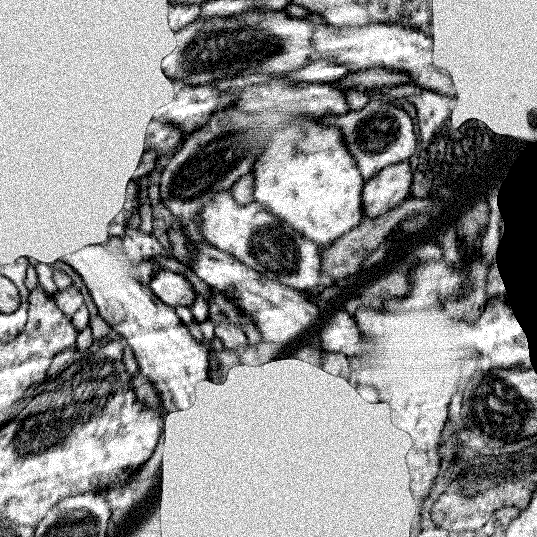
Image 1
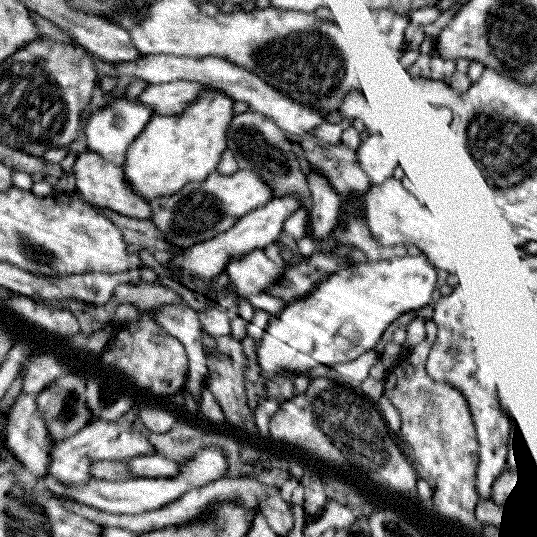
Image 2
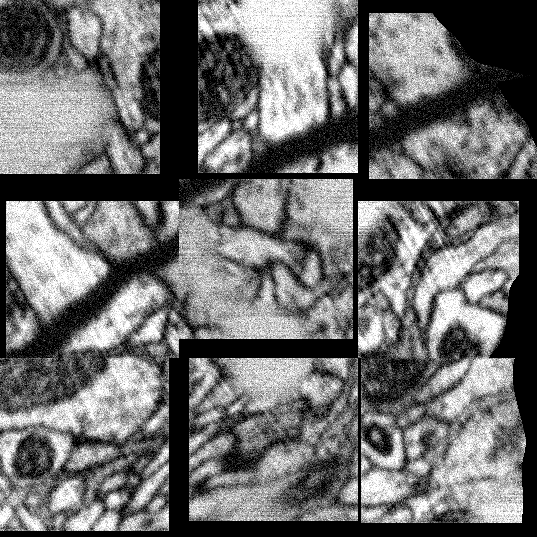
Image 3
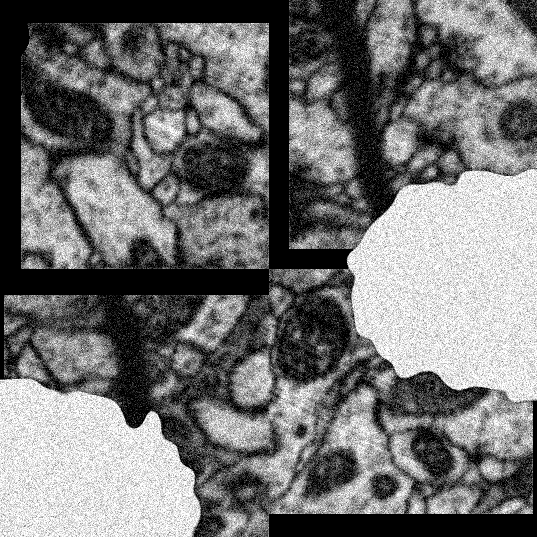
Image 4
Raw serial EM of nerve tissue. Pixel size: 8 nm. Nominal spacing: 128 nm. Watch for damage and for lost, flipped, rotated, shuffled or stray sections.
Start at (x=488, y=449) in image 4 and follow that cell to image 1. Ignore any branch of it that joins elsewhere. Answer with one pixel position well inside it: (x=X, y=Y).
(x=81, y=428)

